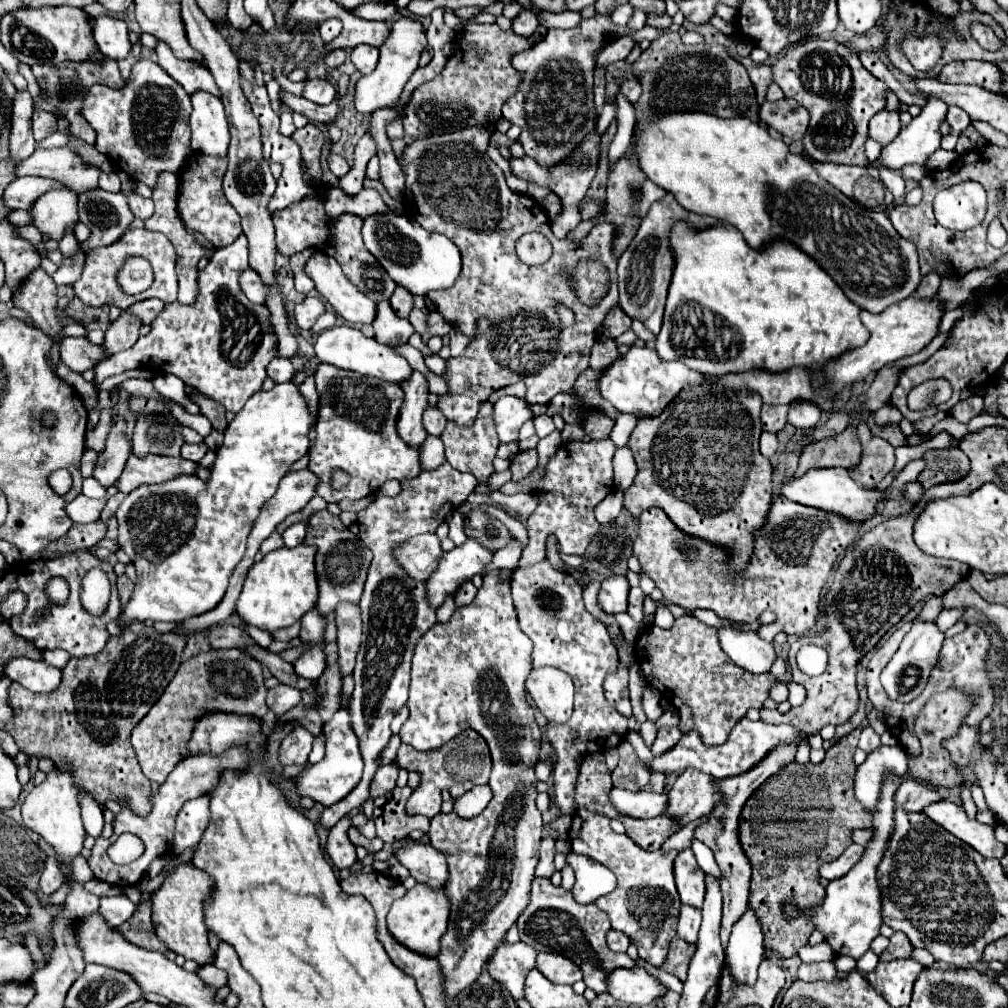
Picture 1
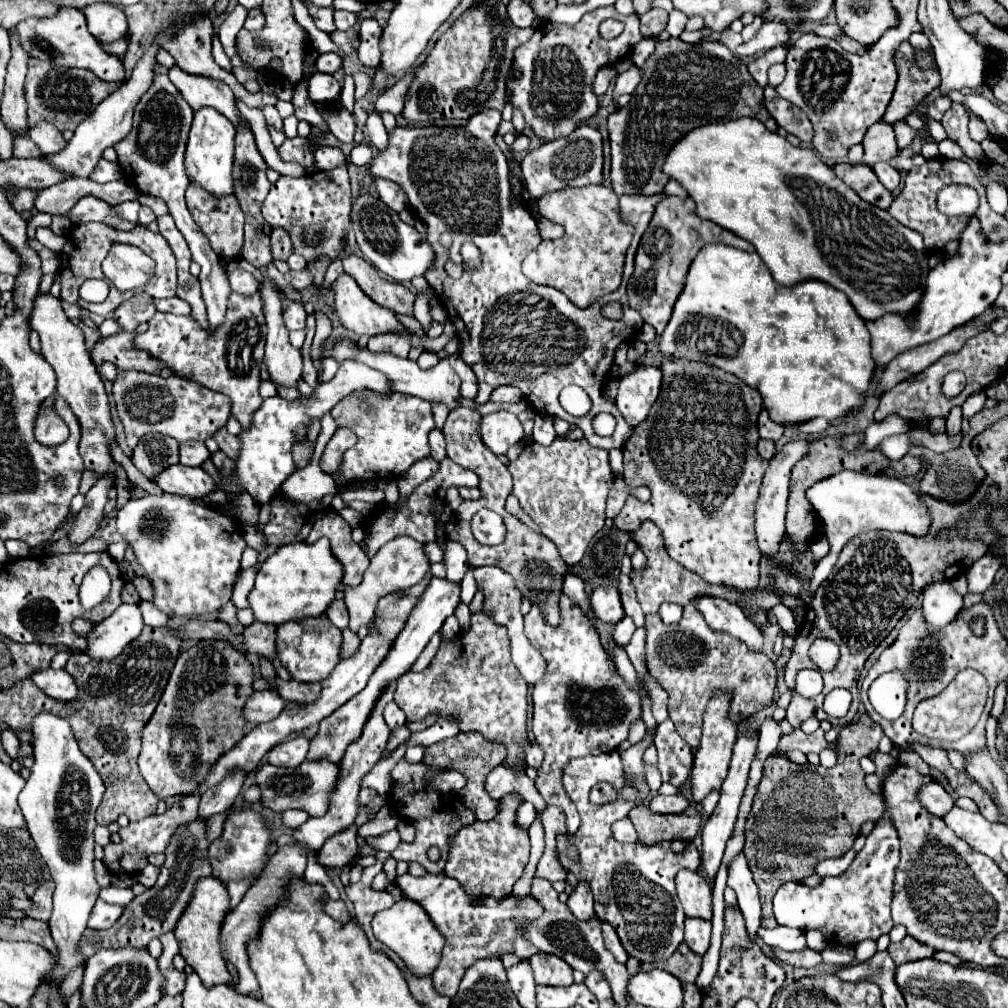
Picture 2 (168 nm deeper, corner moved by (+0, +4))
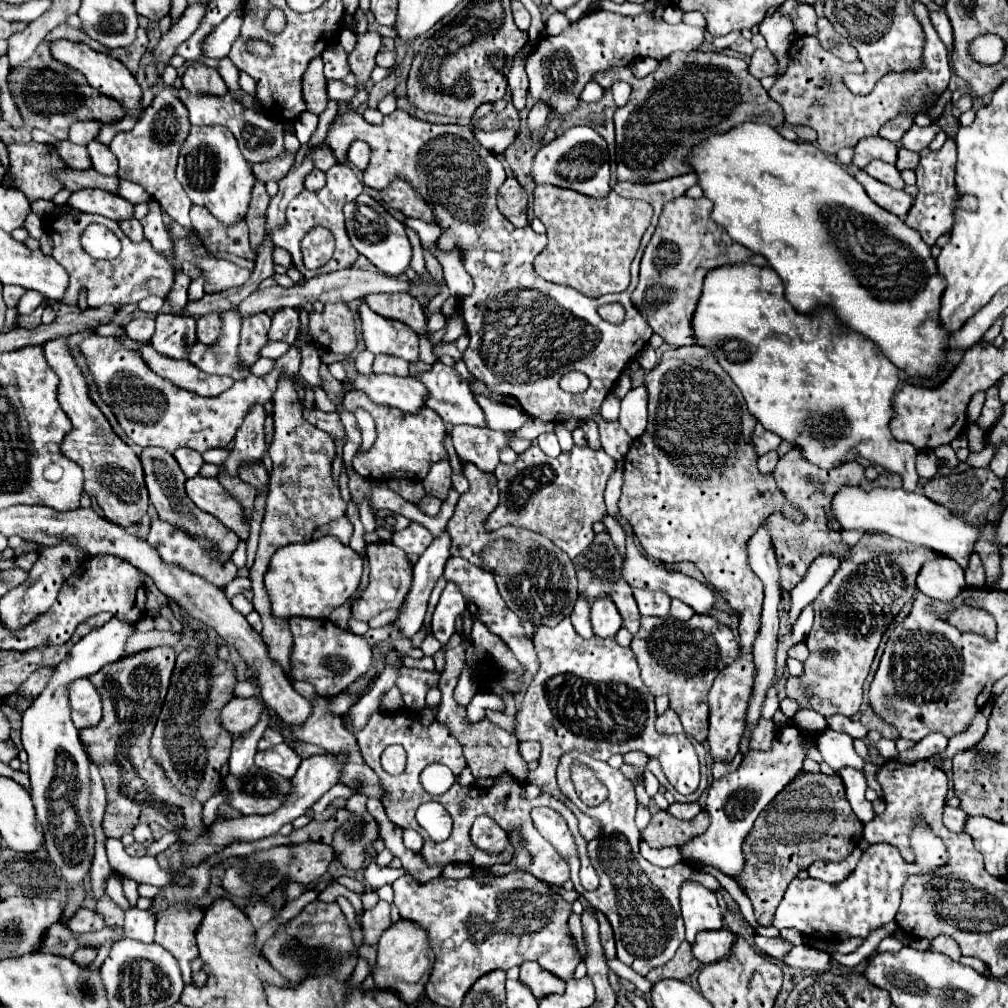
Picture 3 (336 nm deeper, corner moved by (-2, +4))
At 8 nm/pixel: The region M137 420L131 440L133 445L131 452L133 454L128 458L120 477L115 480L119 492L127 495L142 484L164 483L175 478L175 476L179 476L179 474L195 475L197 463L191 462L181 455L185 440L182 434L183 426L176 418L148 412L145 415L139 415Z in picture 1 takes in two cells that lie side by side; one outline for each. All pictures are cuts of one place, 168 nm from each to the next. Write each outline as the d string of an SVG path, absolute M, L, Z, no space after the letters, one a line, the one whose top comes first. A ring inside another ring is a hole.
M148 412L139 415L133 431L131 452L144 457L146 454L164 456L181 456L185 440L182 434L182 424L173 416Z
M148 453L138 457L131 454L120 477L115 480L115 485L119 492L127 495L139 485L164 483L179 474L195 475L196 470L197 463L182 455L172 457Z

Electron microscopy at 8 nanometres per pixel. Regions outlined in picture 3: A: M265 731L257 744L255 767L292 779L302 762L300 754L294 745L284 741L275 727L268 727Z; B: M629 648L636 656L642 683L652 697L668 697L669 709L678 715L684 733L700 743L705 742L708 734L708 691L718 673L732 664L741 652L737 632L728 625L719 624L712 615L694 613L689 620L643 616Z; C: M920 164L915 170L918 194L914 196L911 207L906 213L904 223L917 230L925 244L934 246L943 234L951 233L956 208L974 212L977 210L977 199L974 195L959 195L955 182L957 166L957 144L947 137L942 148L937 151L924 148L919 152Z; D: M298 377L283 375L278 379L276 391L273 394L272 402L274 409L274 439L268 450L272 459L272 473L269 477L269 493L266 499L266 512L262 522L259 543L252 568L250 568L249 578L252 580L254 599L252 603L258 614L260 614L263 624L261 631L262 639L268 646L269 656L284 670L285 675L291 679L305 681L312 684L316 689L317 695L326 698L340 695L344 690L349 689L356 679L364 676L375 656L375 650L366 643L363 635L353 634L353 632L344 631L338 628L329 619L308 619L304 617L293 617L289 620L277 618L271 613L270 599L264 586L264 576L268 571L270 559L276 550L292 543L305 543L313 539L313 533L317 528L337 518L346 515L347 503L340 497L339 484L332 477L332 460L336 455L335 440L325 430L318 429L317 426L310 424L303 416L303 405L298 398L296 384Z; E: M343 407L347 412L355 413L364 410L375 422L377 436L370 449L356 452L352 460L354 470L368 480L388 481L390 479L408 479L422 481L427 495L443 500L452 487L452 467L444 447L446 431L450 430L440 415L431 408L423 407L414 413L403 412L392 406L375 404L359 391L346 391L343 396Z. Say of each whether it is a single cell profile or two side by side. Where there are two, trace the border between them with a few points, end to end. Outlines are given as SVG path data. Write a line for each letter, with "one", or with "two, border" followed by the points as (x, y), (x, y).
A: two, border (284, 741), (270, 746), (257, 751)
B: one
C: one
D: two, border (288, 620), (292, 637), (289, 656), (290, 675)
E: two, border (447, 457), (438, 459), (429, 468), (423, 481)

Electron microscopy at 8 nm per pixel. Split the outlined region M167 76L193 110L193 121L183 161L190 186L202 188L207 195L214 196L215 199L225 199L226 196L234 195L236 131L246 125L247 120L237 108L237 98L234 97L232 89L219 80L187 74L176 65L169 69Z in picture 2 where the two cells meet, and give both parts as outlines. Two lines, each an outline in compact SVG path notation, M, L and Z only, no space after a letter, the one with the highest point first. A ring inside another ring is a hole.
M176 65L169 69L167 76L171 84L178 88L193 113L202 108L213 108L230 120L235 129L247 124L246 117L237 108L237 98L227 84L205 76L187 74Z
M206 107L193 113L183 161L190 186L202 188L207 195L214 196L215 199L225 199L226 196L234 195L233 165L236 131L230 120L213 108Z

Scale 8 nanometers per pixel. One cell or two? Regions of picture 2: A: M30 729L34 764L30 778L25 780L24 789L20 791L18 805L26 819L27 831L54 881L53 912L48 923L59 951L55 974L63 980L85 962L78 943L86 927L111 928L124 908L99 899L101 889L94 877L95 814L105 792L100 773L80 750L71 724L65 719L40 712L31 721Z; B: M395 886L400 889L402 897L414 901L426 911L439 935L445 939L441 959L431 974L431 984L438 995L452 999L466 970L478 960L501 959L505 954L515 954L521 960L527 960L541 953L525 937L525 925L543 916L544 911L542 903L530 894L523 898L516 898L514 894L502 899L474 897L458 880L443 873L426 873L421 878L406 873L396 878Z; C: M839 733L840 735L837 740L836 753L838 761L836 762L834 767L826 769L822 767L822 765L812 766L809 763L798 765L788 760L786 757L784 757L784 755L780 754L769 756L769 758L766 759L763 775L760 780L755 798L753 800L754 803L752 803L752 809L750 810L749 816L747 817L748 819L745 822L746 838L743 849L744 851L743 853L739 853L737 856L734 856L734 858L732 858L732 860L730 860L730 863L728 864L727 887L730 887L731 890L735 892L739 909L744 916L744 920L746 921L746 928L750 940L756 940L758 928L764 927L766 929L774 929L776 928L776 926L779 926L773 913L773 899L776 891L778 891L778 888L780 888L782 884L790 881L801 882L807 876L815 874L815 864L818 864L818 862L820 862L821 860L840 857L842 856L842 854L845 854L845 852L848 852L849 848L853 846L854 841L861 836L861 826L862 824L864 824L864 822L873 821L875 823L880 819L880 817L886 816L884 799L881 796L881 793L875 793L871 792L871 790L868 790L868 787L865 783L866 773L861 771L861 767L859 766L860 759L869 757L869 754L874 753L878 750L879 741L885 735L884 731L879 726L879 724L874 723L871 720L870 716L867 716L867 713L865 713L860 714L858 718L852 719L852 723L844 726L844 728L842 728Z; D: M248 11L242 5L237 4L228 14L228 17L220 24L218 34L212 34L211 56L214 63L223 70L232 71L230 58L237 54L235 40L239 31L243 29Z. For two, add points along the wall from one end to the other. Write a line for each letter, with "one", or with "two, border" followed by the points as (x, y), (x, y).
A: two, border (98, 899), (93, 903), (86, 922), (87, 926)
B: one
C: two, border (743, 853), (758, 891), (761, 926)
D: two, border (218, 34), (221, 48), (229, 59)

